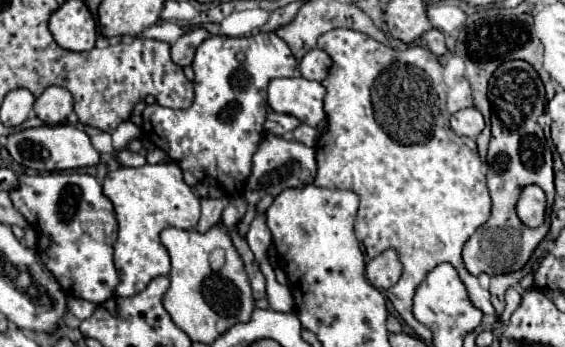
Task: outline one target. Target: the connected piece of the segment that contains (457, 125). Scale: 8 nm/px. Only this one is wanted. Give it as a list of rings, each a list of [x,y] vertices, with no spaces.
[[[467,107],[467,109],[461,109],[457,113],[453,113],[451,117],[451,129],[457,133],[457,135],[467,135],[467,137],[477,137],[485,127],[485,119],[481,115],[479,109],[475,107]]]

